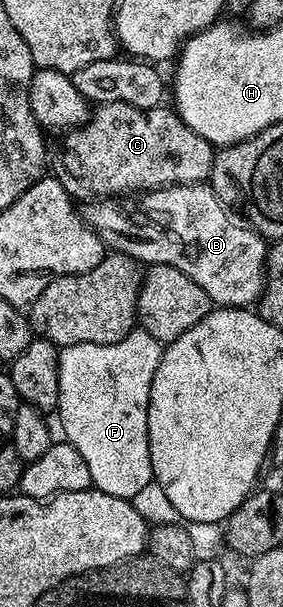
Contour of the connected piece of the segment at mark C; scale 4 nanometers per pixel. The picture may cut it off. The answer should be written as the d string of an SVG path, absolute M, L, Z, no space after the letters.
M126 102L99 105L91 113L87 124L69 131L68 148L76 156L84 171L84 184L96 198L128 198L133 194L152 192L156 188L169 188L175 184L198 184L212 175L214 146L206 142L171 107L135 108Z

